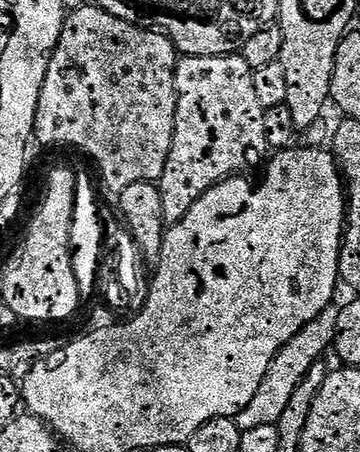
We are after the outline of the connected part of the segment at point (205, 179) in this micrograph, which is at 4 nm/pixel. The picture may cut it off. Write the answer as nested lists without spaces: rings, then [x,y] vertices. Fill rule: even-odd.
[[[239,53],[222,56],[181,57],[176,64],[176,119],[170,156],[159,180],[162,212],[168,226],[178,224],[186,212],[207,190],[219,182],[245,173],[247,166],[263,167],[268,150],[268,126],[264,123],[265,110],[258,104],[254,92],[250,64]]]

